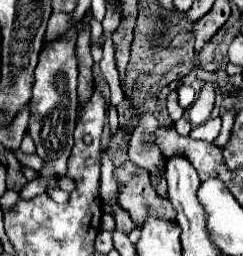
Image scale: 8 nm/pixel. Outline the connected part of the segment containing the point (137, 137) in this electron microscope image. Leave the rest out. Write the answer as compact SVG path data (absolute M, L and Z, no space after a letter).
M142 114L139 125L133 130L128 143L128 157L139 168L147 170L151 176L157 172L157 168L165 168L161 164L161 150L154 143L155 132L159 127L157 119L152 114Z

